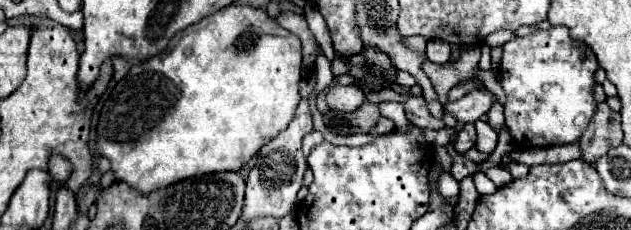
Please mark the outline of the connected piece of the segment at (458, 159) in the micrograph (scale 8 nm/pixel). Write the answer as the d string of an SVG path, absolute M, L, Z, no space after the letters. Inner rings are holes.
M449 143L446 145L446 149L448 153L453 158L453 166L451 166L451 172L453 172L453 178L455 180L463 180L463 178L467 178L467 176L473 176L475 172L477 172L477 164L475 162L471 162L469 158L465 158L465 156L459 156L453 146L450 146Z

